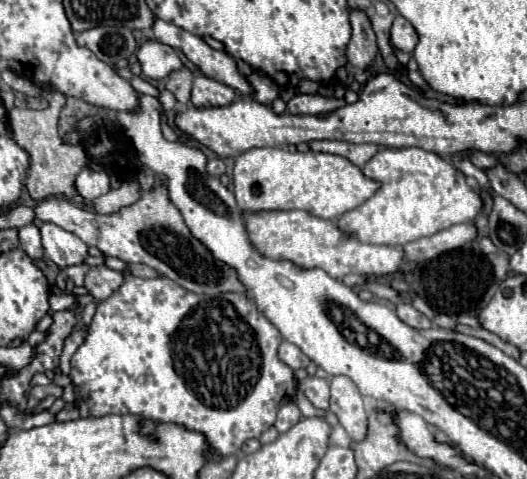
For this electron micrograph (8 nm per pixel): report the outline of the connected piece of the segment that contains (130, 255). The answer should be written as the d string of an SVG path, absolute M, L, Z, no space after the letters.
M161 181L149 191L141 191L141 197L127 207L121 207L117 213L99 215L93 209L79 207L63 197L49 197L35 207L35 215L41 221L55 223L69 233L75 233L87 245L97 247L107 257L119 257L125 263L143 263L161 275L177 281L187 291L217 295L225 291L245 291L245 285L239 281L239 275L227 263L215 259L213 253L191 235L185 225L181 211L171 203L167 181Z

